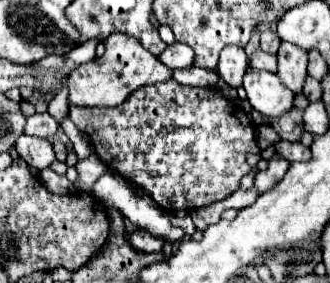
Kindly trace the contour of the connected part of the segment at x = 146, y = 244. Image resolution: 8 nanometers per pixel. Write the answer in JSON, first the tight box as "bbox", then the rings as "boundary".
{"bbox":[124,229,164,253],"boundary":[[[136,229],[132,233],[124,233],[124,237],[128,239],[128,243],[134,249],[138,249],[142,253],[158,253],[158,251],[162,251],[162,245],[164,245],[164,239],[150,235],[150,231],[142,231],[142,229]]]}

